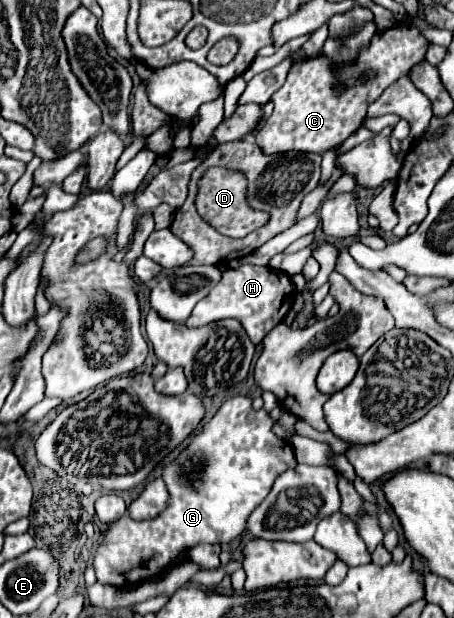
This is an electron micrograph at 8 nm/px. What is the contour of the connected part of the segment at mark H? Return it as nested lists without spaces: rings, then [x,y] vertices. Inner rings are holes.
[[[239,265],[237,269],[227,269],[221,277],[221,281],[209,291],[205,299],[201,299],[191,317],[187,319],[187,327],[201,327],[211,321],[219,321],[225,317],[235,317],[241,321],[243,329],[247,331],[249,339],[259,345],[263,337],[283,321],[287,311],[291,309],[295,295],[295,285],[289,275],[283,271],[269,273],[269,267],[255,267],[255,265]]]

